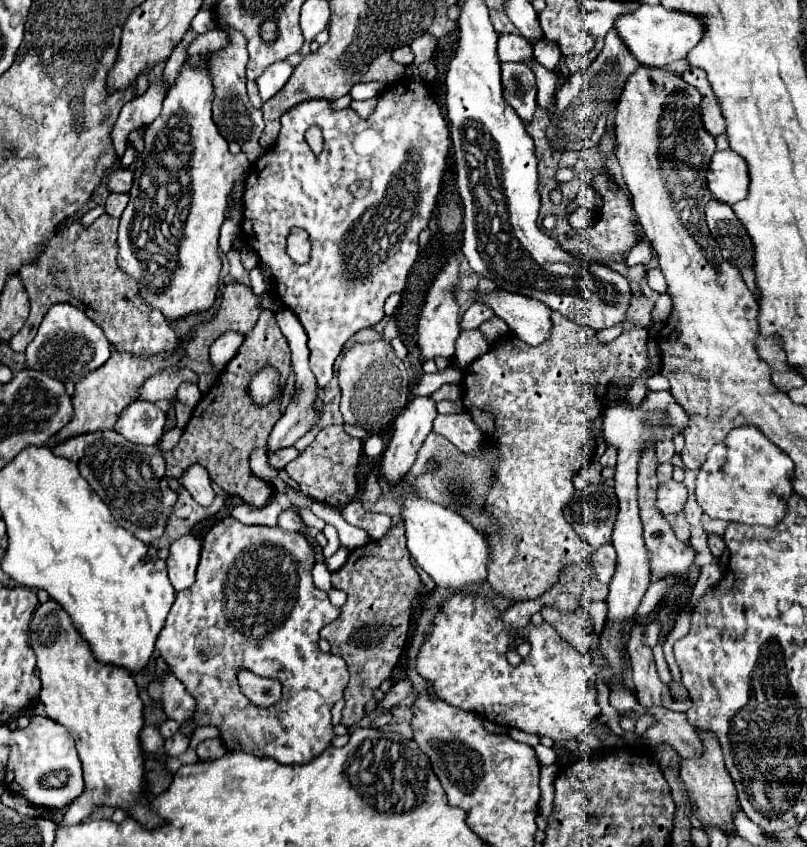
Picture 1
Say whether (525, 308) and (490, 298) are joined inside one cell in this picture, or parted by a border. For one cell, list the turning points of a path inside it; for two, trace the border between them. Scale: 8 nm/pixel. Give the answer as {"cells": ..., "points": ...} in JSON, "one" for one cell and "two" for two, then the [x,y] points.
{"cells":"one","points":[[507,305]]}

